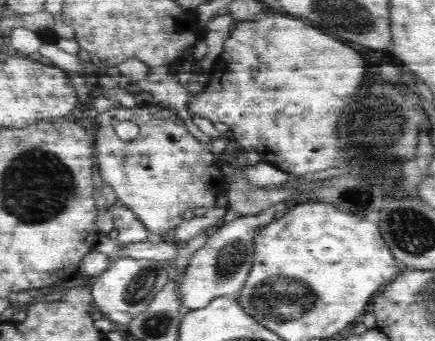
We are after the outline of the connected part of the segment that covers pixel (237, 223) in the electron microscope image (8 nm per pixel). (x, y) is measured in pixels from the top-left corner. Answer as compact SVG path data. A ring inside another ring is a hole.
M272 206L260 215L238 217L233 222L222 223L222 228L217 228L218 232L212 232L212 236L204 246L200 247L198 252L194 252L189 266L186 267L185 276L178 284L178 295L182 299L182 306L196 310L208 306L214 298L238 295L253 268L254 231L260 226L273 222L278 208Z

